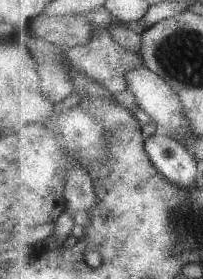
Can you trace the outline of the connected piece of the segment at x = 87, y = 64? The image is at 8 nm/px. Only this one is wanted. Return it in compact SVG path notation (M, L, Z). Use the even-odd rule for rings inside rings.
M97 29L91 42L83 46L80 45L68 49L65 55L72 67L86 74L89 78L96 80L104 87L107 87L108 91L113 94L122 93L122 91L129 89L127 80L128 72L141 68L142 66L146 67L144 58L140 53L135 54L134 52L124 49L106 29Z

